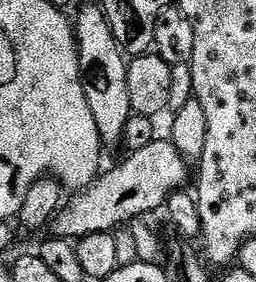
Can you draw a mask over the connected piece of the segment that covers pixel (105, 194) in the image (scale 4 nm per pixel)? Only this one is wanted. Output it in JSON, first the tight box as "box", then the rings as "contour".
{"box":[51,139,189,239],"contour":[[[157,139],[150,142],[148,146],[142,147],[142,151],[128,153],[125,158],[121,165],[114,166],[109,173],[107,171],[101,172],[92,184],[85,189],[73,192],[67,198],[66,204],[60,212],[51,218],[51,236],[61,239],[79,239],[86,235],[110,233],[121,227],[131,226],[140,218],[147,218],[148,213],[154,212],[155,209],[163,210],[170,197],[187,186],[189,162],[172,145],[171,140]]]}

